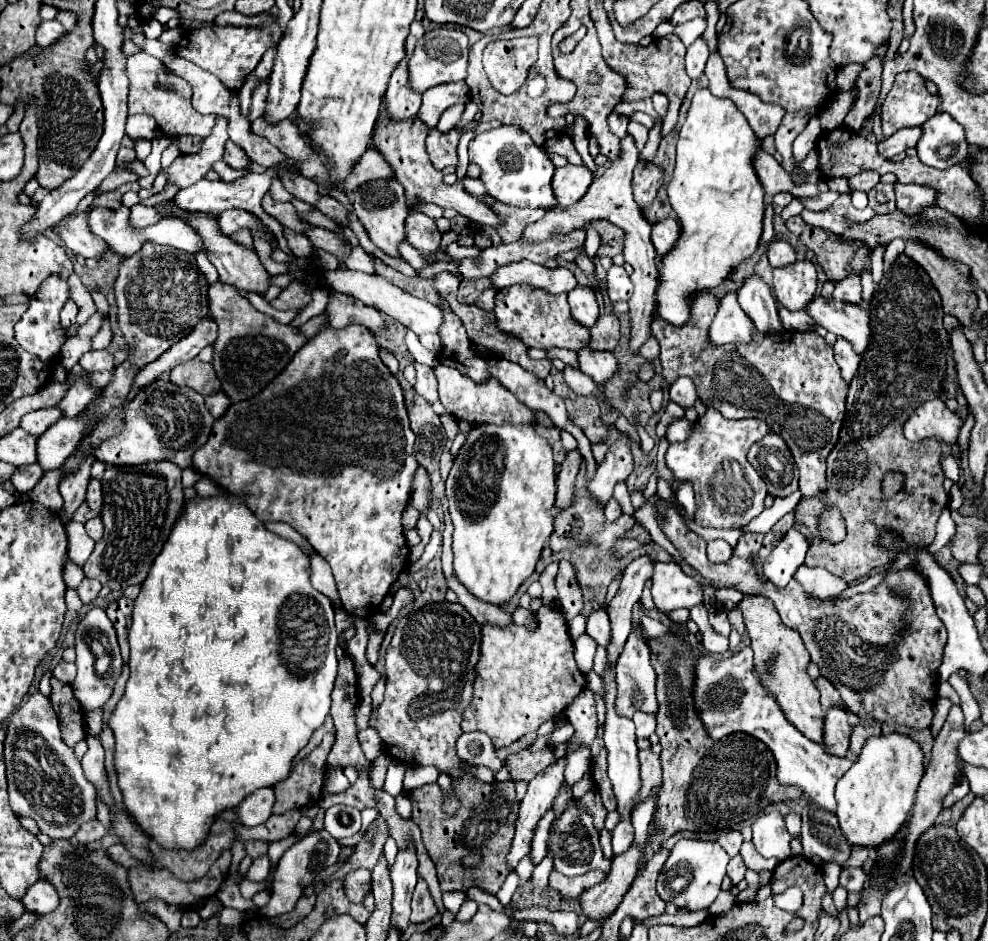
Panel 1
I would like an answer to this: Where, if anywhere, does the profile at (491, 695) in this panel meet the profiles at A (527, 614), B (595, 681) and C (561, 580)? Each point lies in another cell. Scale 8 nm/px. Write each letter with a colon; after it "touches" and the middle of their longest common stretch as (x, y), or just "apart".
A: touches (527, 625)
B: touches (586, 681)
C: touches (562, 613)

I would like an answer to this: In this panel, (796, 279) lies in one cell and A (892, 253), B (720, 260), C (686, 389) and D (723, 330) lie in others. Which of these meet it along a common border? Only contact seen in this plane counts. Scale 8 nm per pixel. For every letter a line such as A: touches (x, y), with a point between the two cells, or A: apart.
A: apart
B: apart
C: apart
D: apart

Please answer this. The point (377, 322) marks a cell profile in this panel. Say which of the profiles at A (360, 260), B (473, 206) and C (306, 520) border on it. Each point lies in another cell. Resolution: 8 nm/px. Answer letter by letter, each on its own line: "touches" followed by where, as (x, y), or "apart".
A: apart
B: apart
C: touches (353, 324)

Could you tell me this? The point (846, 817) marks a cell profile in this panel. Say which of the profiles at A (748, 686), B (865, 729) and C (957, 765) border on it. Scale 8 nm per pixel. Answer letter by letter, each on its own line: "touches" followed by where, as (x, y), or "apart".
A: touches (836, 784)
B: touches (864, 743)
C: touches (916, 792)

